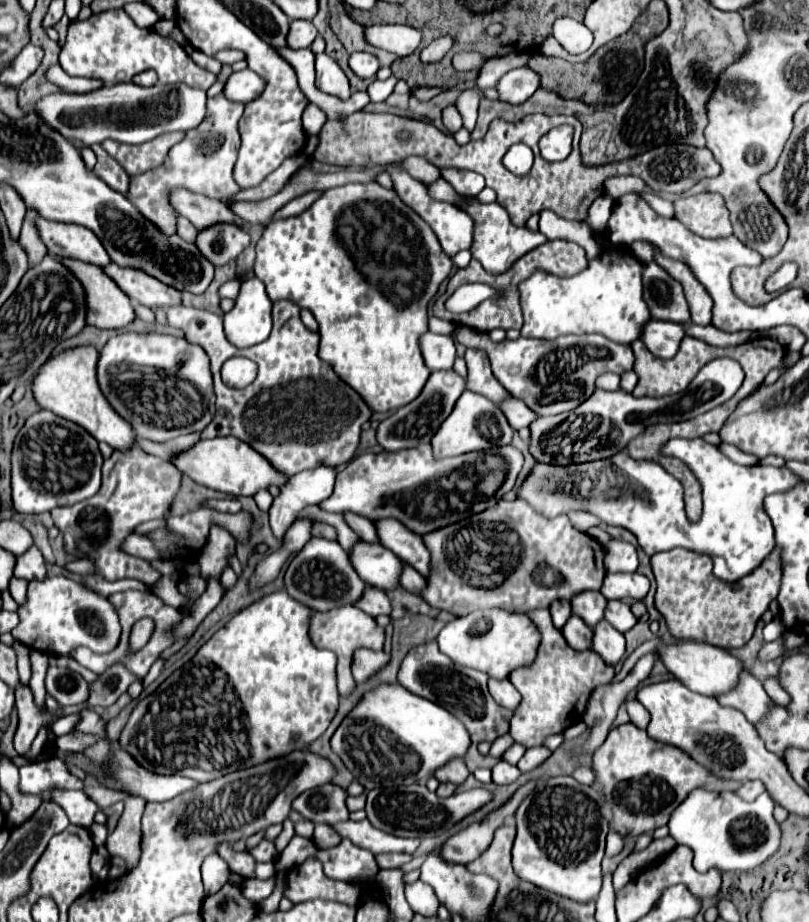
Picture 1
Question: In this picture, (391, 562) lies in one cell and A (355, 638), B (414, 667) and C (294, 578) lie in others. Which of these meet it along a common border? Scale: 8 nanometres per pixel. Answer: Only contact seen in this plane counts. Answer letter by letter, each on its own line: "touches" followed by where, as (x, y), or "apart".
A: apart
B: apart
C: touches (357, 571)

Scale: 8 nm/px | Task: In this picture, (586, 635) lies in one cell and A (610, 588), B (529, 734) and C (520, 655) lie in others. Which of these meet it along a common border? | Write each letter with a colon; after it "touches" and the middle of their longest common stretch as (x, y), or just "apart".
A: apart
B: touches (571, 646)
C: apart

